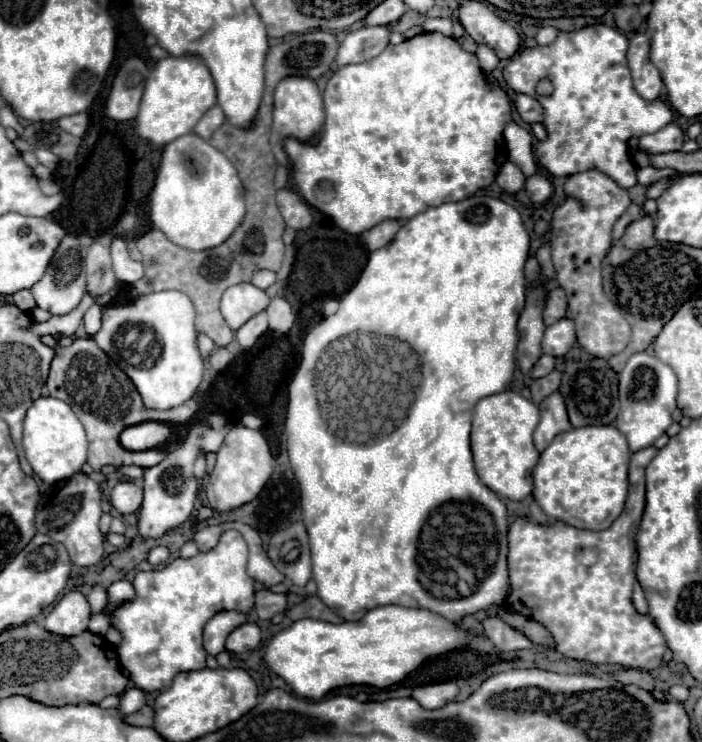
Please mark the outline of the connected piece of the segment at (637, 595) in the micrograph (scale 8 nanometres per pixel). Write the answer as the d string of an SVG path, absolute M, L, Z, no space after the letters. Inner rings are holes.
M638 583L635 585L633 589L632 599L634 601L634 605L637 611L642 614L647 614L648 612L647 601L645 599L642 587Z

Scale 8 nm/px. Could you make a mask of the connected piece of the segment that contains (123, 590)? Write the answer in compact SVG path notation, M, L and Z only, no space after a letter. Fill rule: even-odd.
M119 580L119 582L113 582L109 586L109 604L105 608L105 614L109 614L113 608L117 608L121 602L125 600L133 600L135 598L135 590L133 590L133 584L127 582L127 580Z

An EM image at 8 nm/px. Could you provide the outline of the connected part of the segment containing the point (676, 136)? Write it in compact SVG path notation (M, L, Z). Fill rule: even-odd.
M667 124L665 128L661 128L661 132L639 138L639 148L651 154L681 150L681 146L683 146L683 132L675 124Z

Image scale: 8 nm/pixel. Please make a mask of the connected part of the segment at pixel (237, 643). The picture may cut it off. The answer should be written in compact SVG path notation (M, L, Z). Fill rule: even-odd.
M247 622L247 624L235 628L235 630L229 634L225 648L227 648L229 652L239 654L239 652L255 650L255 648L259 646L259 642L261 642L261 630L259 630L259 626Z

